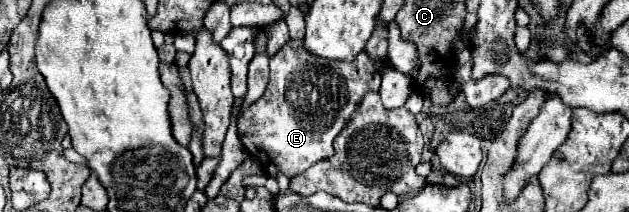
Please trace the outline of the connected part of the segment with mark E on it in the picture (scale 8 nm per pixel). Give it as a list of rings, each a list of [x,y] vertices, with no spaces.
[[[288,41],[270,57],[270,81],[260,99],[238,115],[238,139],[256,157],[266,175],[300,175],[320,159],[334,155],[334,137],[346,127],[360,97],[380,89],[380,73],[374,61],[360,53],[356,61],[324,61],[304,53],[302,41]]]

